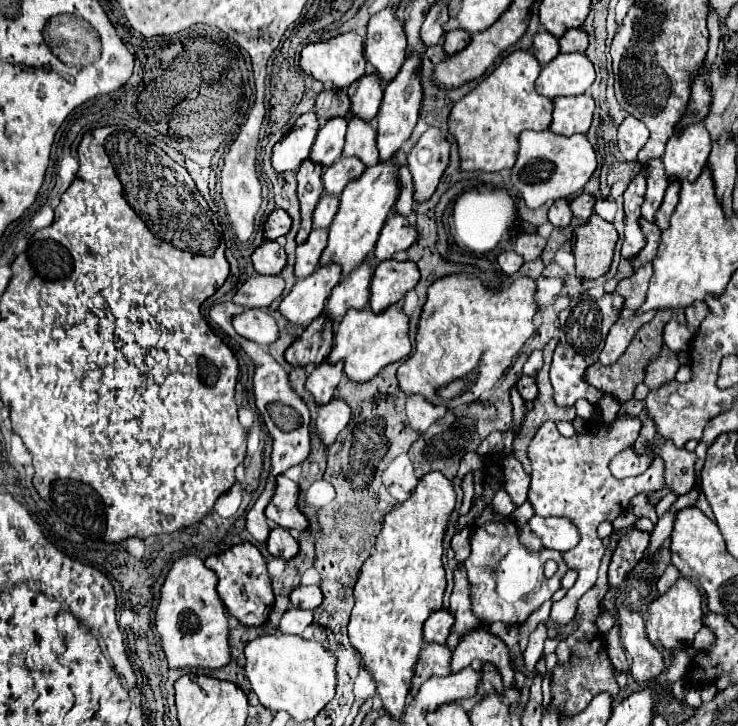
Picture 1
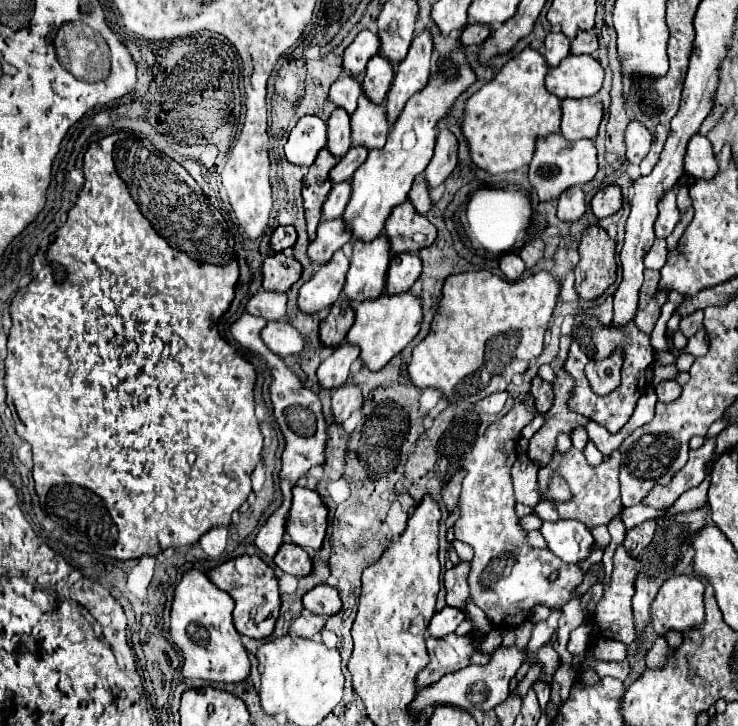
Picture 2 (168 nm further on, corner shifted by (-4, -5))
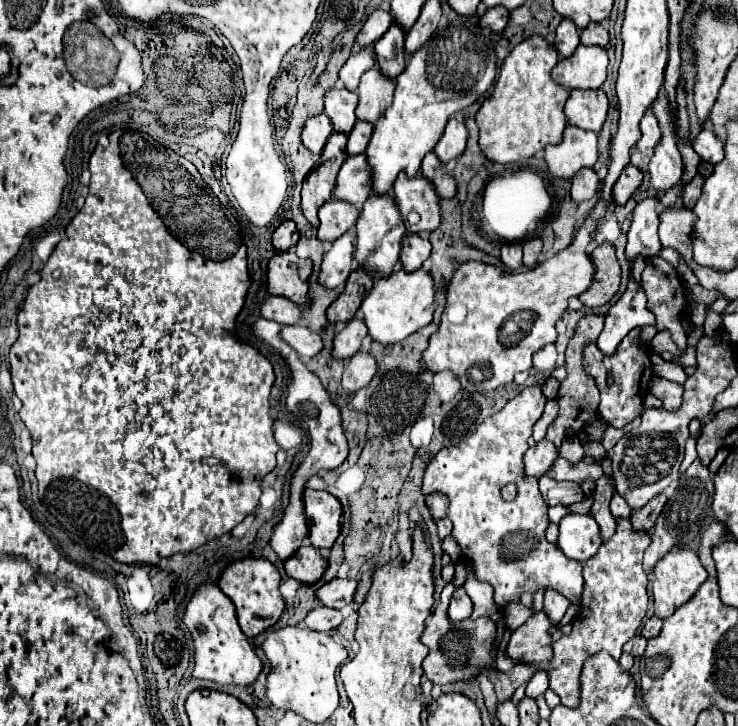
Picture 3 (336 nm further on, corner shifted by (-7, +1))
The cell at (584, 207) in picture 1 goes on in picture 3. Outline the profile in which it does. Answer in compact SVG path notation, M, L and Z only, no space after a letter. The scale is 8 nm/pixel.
M628 165L614 185L614 201L618 205L624 205L632 197L632 193L642 185L642 179L644 179L644 173L638 167Z

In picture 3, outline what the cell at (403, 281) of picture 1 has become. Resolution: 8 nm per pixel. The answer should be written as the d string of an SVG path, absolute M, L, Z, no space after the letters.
M408 233L402 239L402 253L400 253L400 261L402 267L406 271L416 271L422 267L422 263L430 257L430 241L424 235L418 233Z

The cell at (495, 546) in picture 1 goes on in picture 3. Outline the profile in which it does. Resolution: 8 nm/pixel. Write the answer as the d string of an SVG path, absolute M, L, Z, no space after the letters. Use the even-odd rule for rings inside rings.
M530 385L524 387L514 399L510 399L502 411L486 417L478 431L472 433L470 437L462 439L458 445L450 445L440 449L432 461L428 463L428 469L424 473L424 483L422 483L422 493L442 493L448 497L450 505L446 509L446 515L452 519L454 529L452 537L462 549L462 559L472 565L474 575L478 581L490 583L494 589L494 603L498 607L504 607L510 601L520 601L520 595L530 591L536 593L538 589L558 589L564 597L568 597L574 605L580 603L580 595L584 589L584 579L582 579L582 563L568 559L556 543L546 541L546 529L550 525L548 521L548 505L540 495L538 489L538 479L528 477L524 473L524 453L528 449L528 437L532 435L534 423L542 417L546 397L540 389L540 385ZM506 483L514 483L518 487L518 495L514 501L504 501L500 495L500 489Z

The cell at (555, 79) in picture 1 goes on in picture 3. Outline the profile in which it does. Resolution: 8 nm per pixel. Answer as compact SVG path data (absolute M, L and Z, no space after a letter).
M578 45L578 49L556 63L552 77L564 89L598 89L606 81L608 53L602 47Z

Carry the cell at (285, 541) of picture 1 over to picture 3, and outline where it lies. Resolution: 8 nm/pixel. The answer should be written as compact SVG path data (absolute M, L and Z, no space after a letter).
M312 545L308 547L300 547L286 563L286 575L304 583L304 585L314 585L316 581L320 581L320 577L324 575L328 567L328 561L320 555L320 551Z

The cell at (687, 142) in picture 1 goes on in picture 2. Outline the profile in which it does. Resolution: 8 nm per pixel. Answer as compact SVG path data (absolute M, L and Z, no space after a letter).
M699 133L691 137L683 169L685 169L685 173L693 175L695 179L711 179L715 175L717 159L713 155L711 143L707 137L703 137Z

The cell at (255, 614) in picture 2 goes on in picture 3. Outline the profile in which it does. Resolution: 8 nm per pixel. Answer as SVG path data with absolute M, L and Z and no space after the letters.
M244 559L238 563L232 563L220 577L218 587L232 599L232 603L236 605L236 613L238 613L238 623L240 629L246 637L256 637L262 631L266 631L268 627L272 627L282 611L284 611L284 599L278 591L280 587L280 573L278 569L266 561L266 559Z

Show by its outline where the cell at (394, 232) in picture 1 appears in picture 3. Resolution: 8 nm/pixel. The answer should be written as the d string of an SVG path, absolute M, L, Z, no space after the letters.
M400 173L394 181L394 195L404 221L410 211L416 211L420 215L420 221L416 225L406 223L410 233L434 231L440 225L440 197L426 177L406 177L406 173Z

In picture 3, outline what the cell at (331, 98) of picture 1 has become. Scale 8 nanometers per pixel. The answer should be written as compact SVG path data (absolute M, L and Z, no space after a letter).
M372 45L352 53L350 59L344 63L344 67L340 69L340 81L344 83L346 89L356 91L362 73L368 71L370 67L374 67L374 63L376 63L376 55L374 55L374 47Z

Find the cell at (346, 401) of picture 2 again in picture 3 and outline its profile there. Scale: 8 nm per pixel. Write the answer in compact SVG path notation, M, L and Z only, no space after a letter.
M358 351L354 353L344 367L344 375L342 375L342 387L346 393L356 393L358 389L366 387L370 383L370 379L376 373L376 359L370 353Z

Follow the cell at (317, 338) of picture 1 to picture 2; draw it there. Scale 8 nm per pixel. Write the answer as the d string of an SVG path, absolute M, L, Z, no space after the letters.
M339 299L331 305L329 315L319 325L319 341L323 347L335 349L347 335L353 323L353 309L349 303Z

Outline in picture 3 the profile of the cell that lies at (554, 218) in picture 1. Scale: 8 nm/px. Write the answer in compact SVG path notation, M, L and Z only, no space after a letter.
M580 169L572 179L572 199L580 203L594 197L598 193L598 185L600 185L600 179L594 169Z

